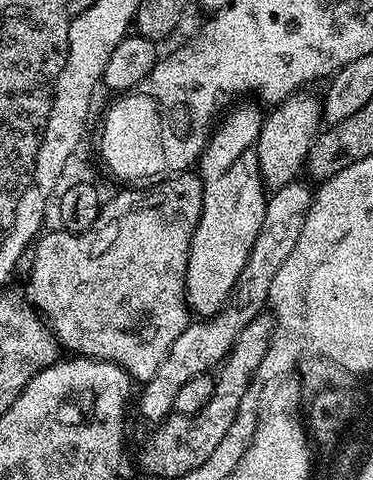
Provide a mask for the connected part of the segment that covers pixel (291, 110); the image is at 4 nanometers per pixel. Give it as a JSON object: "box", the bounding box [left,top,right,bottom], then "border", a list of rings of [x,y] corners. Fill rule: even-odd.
{"box":[256,92,324,192],"border":[[[310,92],[293,94],[273,107],[269,111],[270,115],[267,113],[263,117],[256,149],[262,185],[267,191],[273,192],[284,188],[284,184],[295,181],[303,173],[308,152],[320,133],[320,125],[324,120],[321,101],[306,93]]]}

